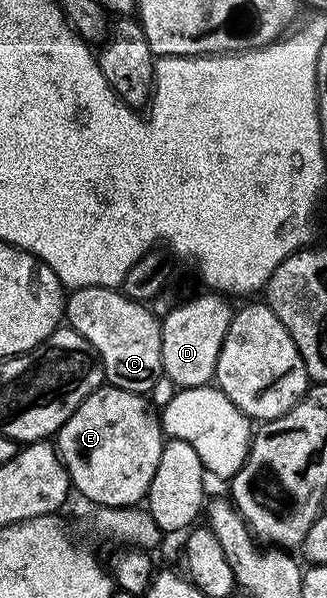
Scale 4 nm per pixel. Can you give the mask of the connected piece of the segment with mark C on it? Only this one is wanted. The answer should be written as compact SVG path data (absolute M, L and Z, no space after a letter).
M87 287L72 290L65 299L63 315L68 326L83 335L98 355L104 367L106 382L129 392L148 394L163 375L162 333L158 316L142 302L130 299L116 288Z

